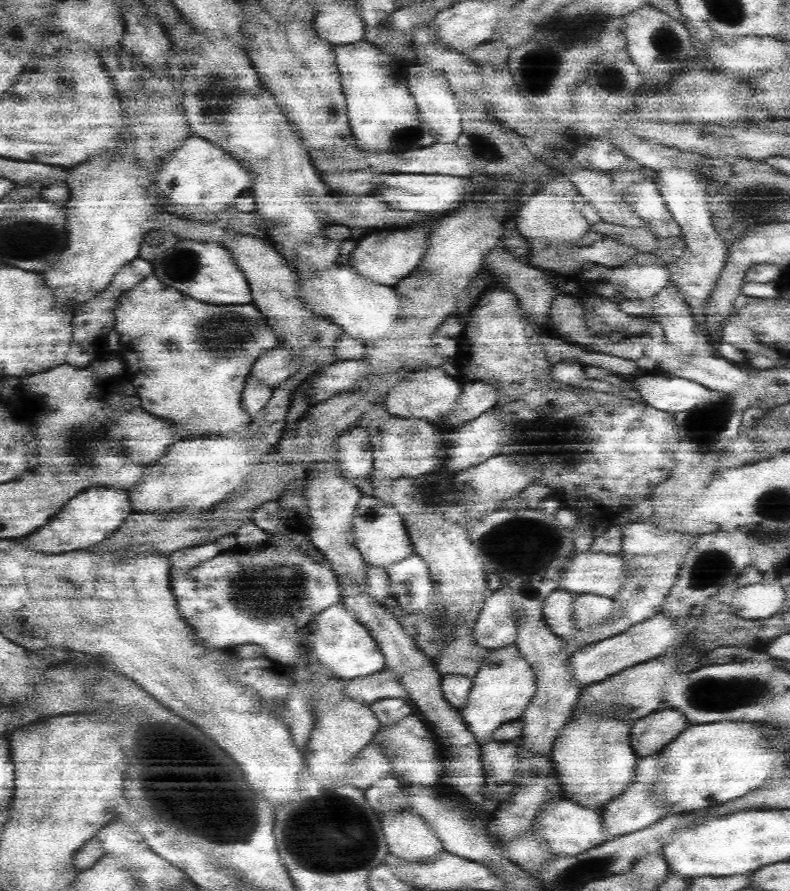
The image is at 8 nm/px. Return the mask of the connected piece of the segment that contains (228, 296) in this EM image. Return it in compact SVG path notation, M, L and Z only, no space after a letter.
M180 240L164 258L152 260L153 274L166 285L192 294L200 301L216 305L247 305L252 303L250 285L244 272L232 259L231 252L220 243Z

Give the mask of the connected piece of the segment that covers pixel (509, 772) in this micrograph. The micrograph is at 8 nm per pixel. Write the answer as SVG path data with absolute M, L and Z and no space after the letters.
M488 742L481 750L483 771L486 772L488 782L504 782L512 780L517 770L519 742L506 743Z

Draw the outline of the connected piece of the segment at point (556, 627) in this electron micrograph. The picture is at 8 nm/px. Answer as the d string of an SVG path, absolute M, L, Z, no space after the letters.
M558 588L543 600L544 622L559 637L565 637L577 631L572 608L575 598L576 594Z

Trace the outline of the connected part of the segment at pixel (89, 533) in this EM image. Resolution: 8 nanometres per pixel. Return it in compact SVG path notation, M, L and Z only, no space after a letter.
M90 487L74 495L47 523L30 533L24 542L31 549L46 554L60 554L86 549L108 538L132 514L129 492L119 487Z

